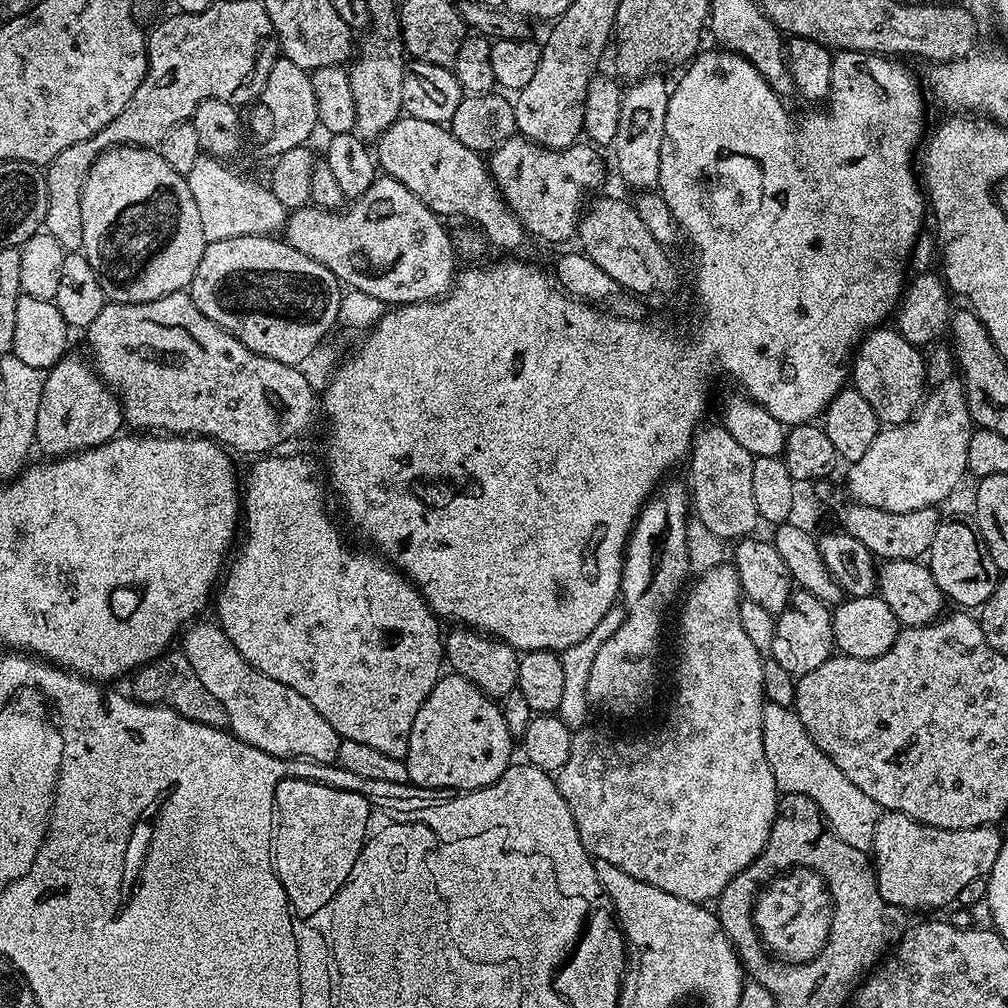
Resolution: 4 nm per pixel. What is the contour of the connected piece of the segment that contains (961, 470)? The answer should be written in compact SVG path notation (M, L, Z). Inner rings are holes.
M949 378L942 381L925 395L913 419L904 424L881 427L870 445L870 450L866 450L866 454L862 454L862 458L858 458L858 462L854 462L847 469L847 495L860 504L885 508L891 512L909 512L940 506L968 472L966 450L970 447L973 431L974 425L968 412L968 397L963 379Z

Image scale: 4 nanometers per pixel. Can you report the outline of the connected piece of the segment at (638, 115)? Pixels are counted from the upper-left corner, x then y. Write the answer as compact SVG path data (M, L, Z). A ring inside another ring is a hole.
M645 74L623 89L618 130L615 131L610 152L616 155L616 168L620 176L636 190L652 190L660 183L660 151L666 134L666 110L669 85L664 85L660 74Z

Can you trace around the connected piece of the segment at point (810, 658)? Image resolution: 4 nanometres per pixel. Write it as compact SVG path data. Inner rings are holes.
M793 591L786 610L782 610L776 617L774 646L770 653L778 662L778 666L782 666L782 670L786 670L794 678L799 678L818 670L822 662L826 662L834 655L832 613L833 609L827 604L818 602L814 594Z

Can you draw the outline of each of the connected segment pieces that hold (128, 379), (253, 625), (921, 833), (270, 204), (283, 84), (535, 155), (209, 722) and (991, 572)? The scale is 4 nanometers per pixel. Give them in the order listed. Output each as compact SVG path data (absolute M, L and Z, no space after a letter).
M187 291L166 294L162 298L154 298L154 302L142 302L141 304L105 303L104 308L98 314L98 318L94 318L94 322L90 322L90 326L86 330L86 336L88 336L88 348L92 351L90 360L95 367L96 375L119 396L127 427L132 430L139 430L144 434L207 436L208 439L216 441L217 444L233 453L249 452L252 458L256 458L261 454L271 453L273 450L279 449L276 448L279 444L284 444L287 440L302 435L307 430L312 415L318 412L317 393L316 396L312 393L311 382L300 373L301 369L297 365L274 362L274 358L254 354L254 350L250 350L241 340L234 338L234 334L230 334L222 326L210 322L210 318L206 318L206 314L202 314L202 310L198 310L198 306Z
M268 454L263 458L257 459L256 464L248 472L248 481L245 479L242 484L242 535L238 540L238 547L235 549L234 555L231 557L230 563L227 565L226 571L223 573L222 579L218 584L218 591L214 596L214 608L216 604L215 619L220 625L220 629L226 634L226 638L230 638L230 642L234 642L234 646L238 650L238 654L242 654L242 658L246 658L246 662L254 665L262 674L266 674L270 678L274 678L278 682L282 682L282 686L290 686L290 690L298 690L298 694L302 694L302 698L306 698L306 702L310 702L310 706L314 706L314 710L318 710L318 714L322 714L322 718L326 718L326 722L330 722L330 726L334 726L336 733L340 735L341 740L349 740L350 742L362 742L365 746L374 746L374 750L382 750L382 754L390 754L390 758L398 758L403 760L408 754L410 746L410 726L414 726L414 718L418 718L418 710L422 710L422 702L426 702L426 698L430 694L430 690L434 690L434 686L439 682L442 669L442 661L445 659L444 641L442 639L441 621L434 615L432 609L428 607L423 596L416 589L416 585L407 579L403 572L392 567L387 560L379 555L368 552L355 552L352 548L344 545L344 536L336 529L336 524L327 516L328 504L324 501L325 485L319 484L322 480L322 468L315 464L312 460L307 460L304 456L276 456L280 454Z
M885 811L880 817L878 826L874 826L874 842L870 849L874 857L876 881L882 898L905 910L944 908L952 903L955 905L963 888L969 882L974 882L974 878L987 877L994 866L1002 841L1000 830L996 826L970 830L942 830L938 826L926 826L901 812Z
M202 152L194 162L193 169L185 176L190 194L197 203L198 214L201 215L205 243L277 233L287 220L288 209L282 206L267 185L242 178L223 164L221 159Z
M278 58L250 111L252 113L248 116L248 128L262 155L275 158L286 150L305 147L312 131L317 131L318 128L318 112L314 106L314 88L309 73L294 66L294 62Z
M516 134L492 149L486 163L501 198L519 218L525 233L532 235L533 232L552 244L560 244L563 240L568 240L571 236L573 239L577 235L582 209L586 204L584 195L604 180L604 160L598 153L600 152L588 142L577 142L569 148L544 148L533 140L525 140L523 136Z
M169 650L163 656L159 656L150 664L144 664L131 673L132 689L130 695L133 700L142 704L163 704L173 708L178 714L190 718L194 722L202 722L206 726L215 728L228 728L228 715L226 706L206 690L206 685L194 674L194 666L185 658L183 651Z
M948 518L941 519L940 525L938 526L938 534L934 534L934 542L927 550L926 553L926 563L928 569L932 572L932 577L934 578L934 582L938 582L938 586L942 591L944 591L945 597L950 601L953 600L953 605L959 606L964 610L976 610L979 609L980 605L986 602L986 598L990 598L990 594L994 594L994 586L996 585L996 581L998 579L998 569L996 563L994 562L994 558L990 554L990 550L986 546L986 542L982 538L982 534L980 533L979 528L976 527L975 523L971 519L968 520L948 520Z

